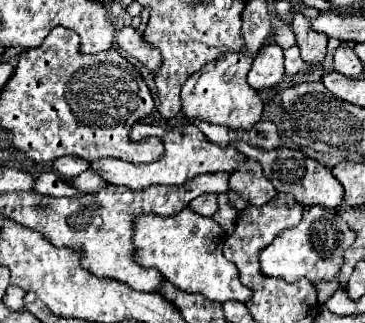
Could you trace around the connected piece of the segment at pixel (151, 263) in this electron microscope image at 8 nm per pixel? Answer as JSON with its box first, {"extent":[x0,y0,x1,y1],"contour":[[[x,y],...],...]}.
{"extent":[134,208,252,302],"contour":[[[184,208],[176,216],[144,214],[138,216],[134,230],[136,262],[144,268],[158,268],[180,290],[198,292],[214,302],[248,302],[252,298],[252,290],[240,282],[234,264],[224,258],[222,244],[226,234],[212,218],[200,216],[190,208]]]}

